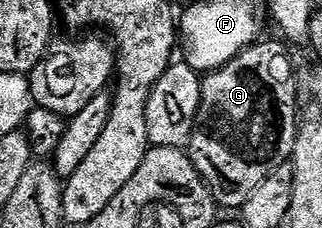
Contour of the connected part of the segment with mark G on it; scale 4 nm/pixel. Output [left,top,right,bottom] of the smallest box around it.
[190,40,302,210]

